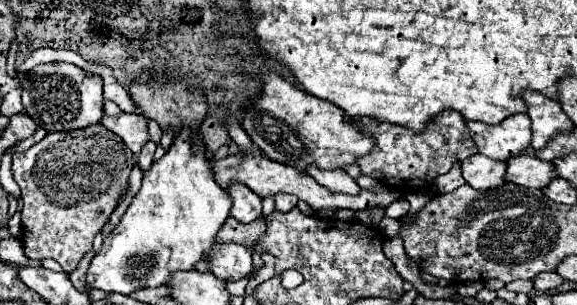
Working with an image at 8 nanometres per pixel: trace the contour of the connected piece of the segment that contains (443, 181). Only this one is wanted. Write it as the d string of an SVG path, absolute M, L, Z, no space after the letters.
M455 163L448 174L440 175L435 179L438 194L445 194L466 184L461 174L460 163Z

